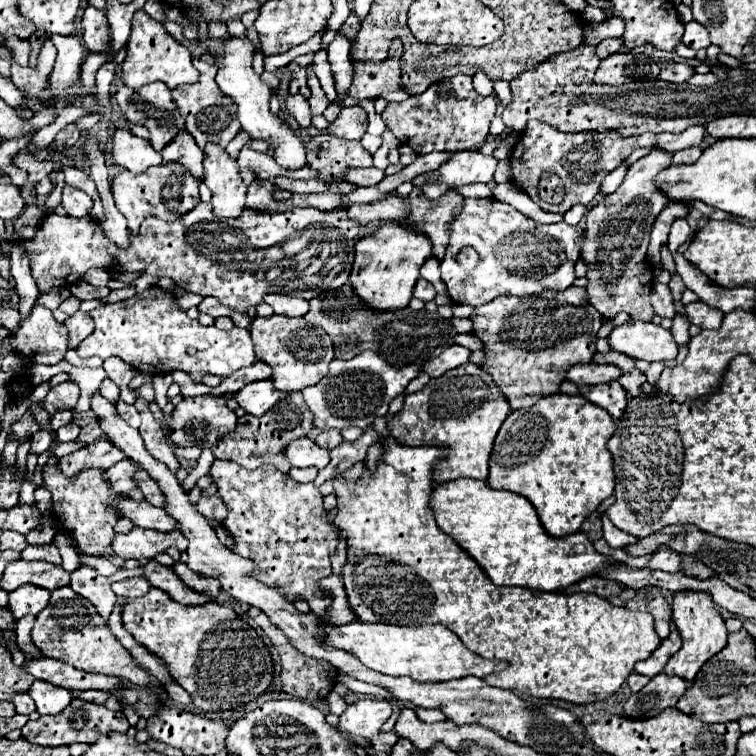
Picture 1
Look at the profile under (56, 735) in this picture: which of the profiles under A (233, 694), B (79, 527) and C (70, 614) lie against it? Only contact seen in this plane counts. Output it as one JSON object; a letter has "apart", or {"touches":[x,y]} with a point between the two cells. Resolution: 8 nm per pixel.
{"A":"apart","B":"apart","C":"apart"}

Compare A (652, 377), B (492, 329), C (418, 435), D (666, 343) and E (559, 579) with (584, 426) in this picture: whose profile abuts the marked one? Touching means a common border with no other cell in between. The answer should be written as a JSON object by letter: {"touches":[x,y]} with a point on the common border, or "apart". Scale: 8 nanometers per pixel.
{"A":"apart","B":{"touches":[536,401]},"C":{"touches":[493,444]},"D":"apart","E":{"touches":[534,508]}}

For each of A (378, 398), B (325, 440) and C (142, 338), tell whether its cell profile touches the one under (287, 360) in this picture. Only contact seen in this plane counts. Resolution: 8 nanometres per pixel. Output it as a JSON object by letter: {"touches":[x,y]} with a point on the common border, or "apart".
{"A":{"touches":[321,378]},"B":"apart","C":{"touches":[252,344]}}

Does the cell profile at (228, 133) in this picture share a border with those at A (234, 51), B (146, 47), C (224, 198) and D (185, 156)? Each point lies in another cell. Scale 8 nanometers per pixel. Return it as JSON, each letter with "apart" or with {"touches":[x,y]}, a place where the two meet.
{"A":{"touches":[226,95]},"B":{"touches":[189,83]},"C":{"touches":[213,143]},"D":{"touches":[194,141]}}

